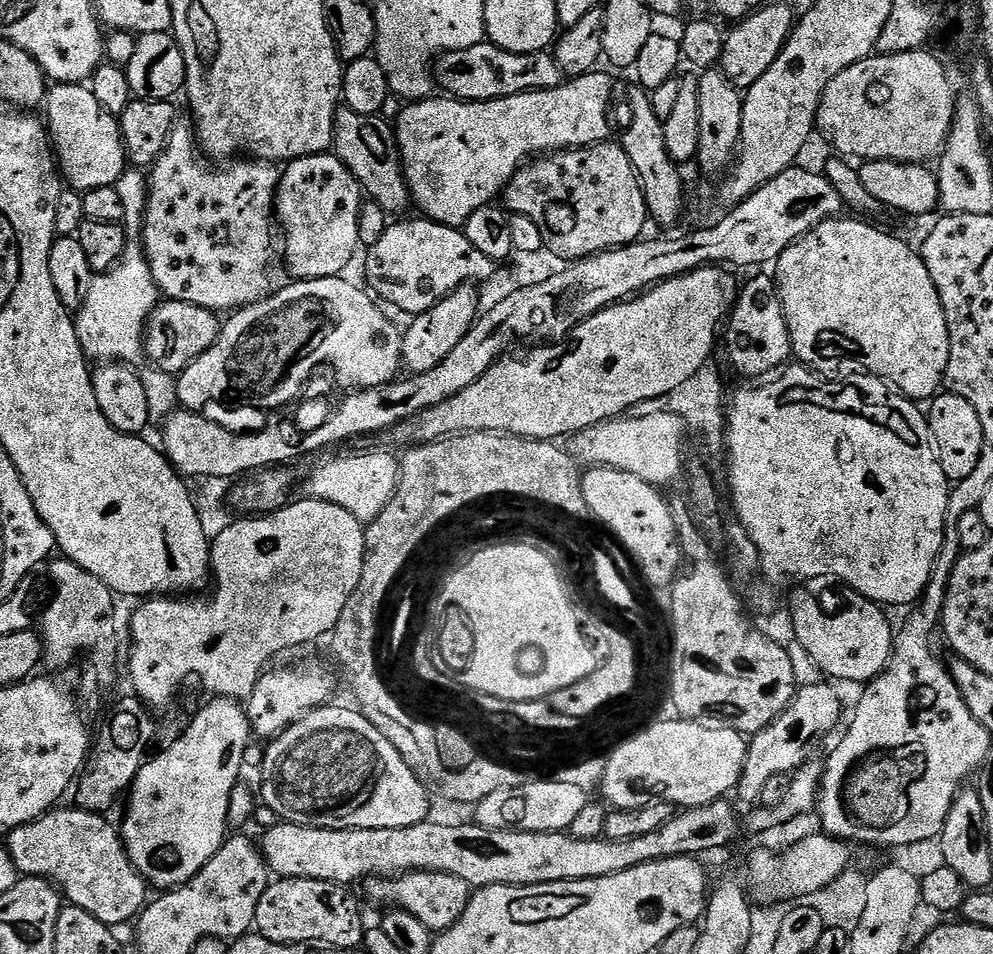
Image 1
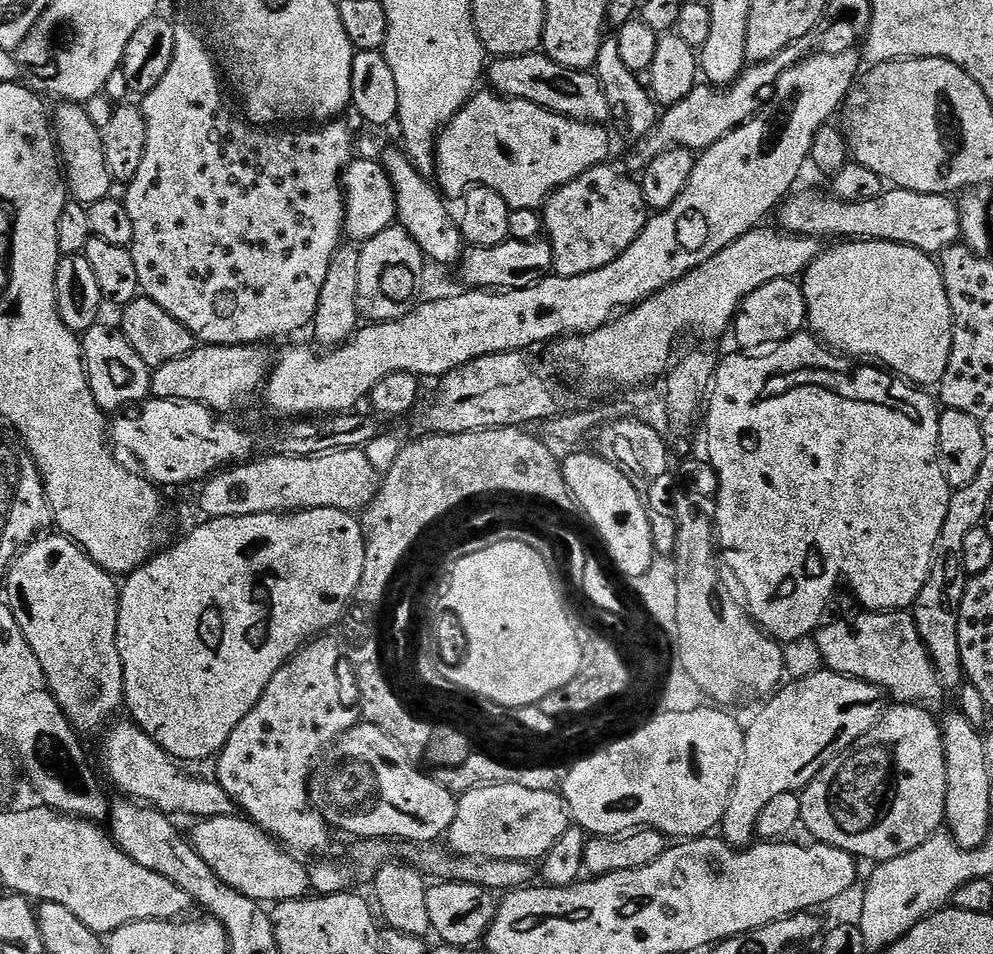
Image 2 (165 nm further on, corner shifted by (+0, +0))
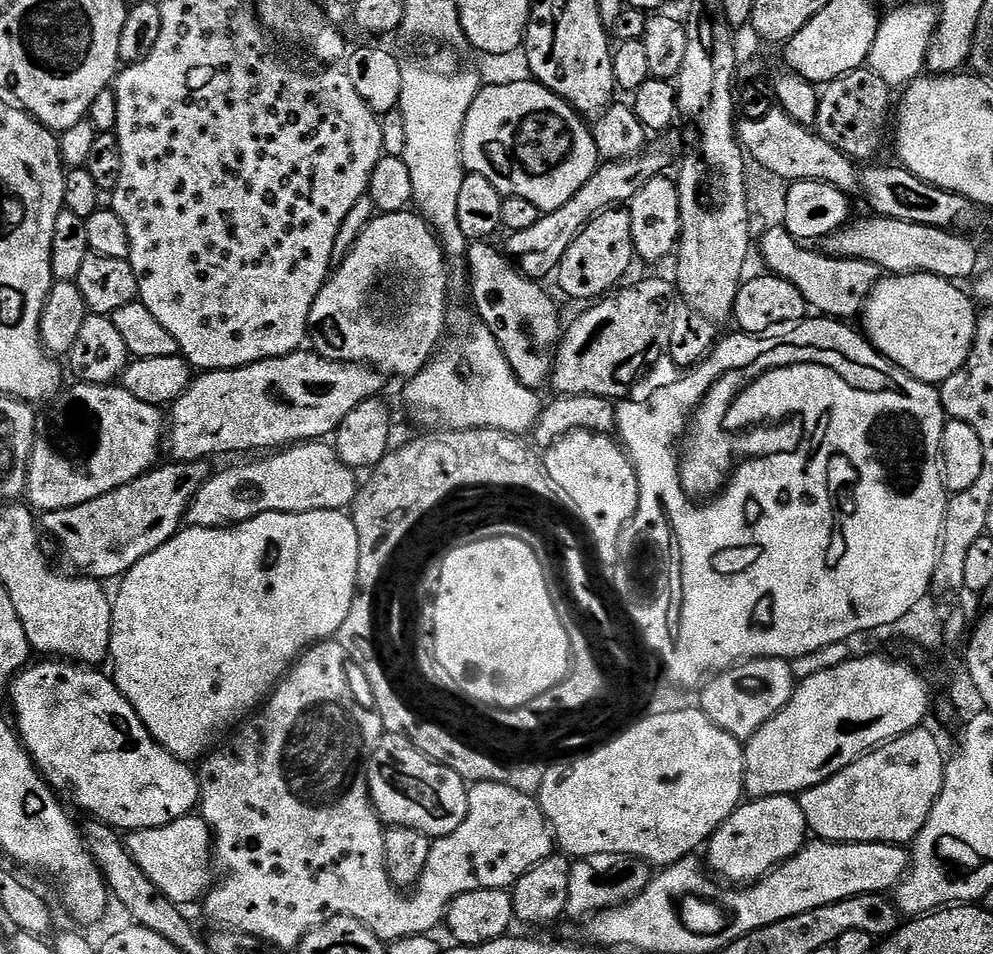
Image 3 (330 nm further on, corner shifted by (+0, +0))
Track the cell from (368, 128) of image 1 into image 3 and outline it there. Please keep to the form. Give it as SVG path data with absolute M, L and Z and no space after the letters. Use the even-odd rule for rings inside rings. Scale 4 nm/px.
M476 242L466 253L468 286L472 288L472 300L479 315L479 321L494 334L500 348L508 360L515 375L528 388L537 389L551 375L553 350L558 346L564 332L560 324L560 312L553 298L542 288L541 283L524 276L522 272L503 254L499 254L491 244Z

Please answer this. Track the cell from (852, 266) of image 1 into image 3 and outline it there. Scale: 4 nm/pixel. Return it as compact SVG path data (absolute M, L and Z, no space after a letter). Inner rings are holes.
M925 272L885 275L876 281L864 301L863 335L897 368L916 380L939 386L950 374L958 374L976 333L977 305L960 288L959 283Z

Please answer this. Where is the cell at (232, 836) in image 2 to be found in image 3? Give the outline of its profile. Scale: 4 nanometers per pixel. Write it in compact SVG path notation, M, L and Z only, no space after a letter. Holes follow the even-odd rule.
M199 815L183 816L166 826L127 833L126 843L128 853L138 862L138 870L142 870L170 902L187 906L196 899L199 901L213 887L214 837L208 823Z

